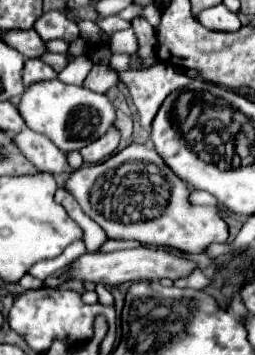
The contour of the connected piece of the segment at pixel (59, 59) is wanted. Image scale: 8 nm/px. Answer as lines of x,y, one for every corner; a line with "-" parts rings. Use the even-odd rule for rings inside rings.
47,53
47,55
43,55
41,59
43,59
45,63
49,63
57,73
61,73
63,67
71,61
71,59
69,59
69,53

